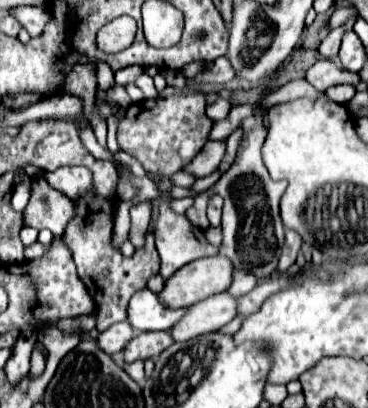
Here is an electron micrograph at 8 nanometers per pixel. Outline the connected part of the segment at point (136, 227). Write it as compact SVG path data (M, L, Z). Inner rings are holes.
M141 202L141 204L133 206L130 210L131 228L129 240L135 249L144 247L145 234L148 232L149 222L151 222L151 210L153 210L151 202Z

